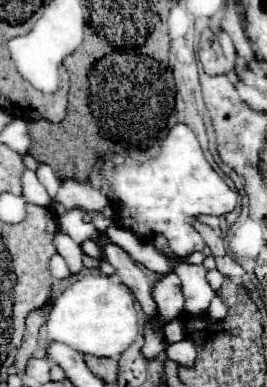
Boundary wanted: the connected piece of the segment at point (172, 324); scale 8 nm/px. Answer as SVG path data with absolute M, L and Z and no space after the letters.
M173 319L169 321L165 327L163 327L163 335L165 335L165 341L167 343L177 343L183 339L183 323L179 319Z

